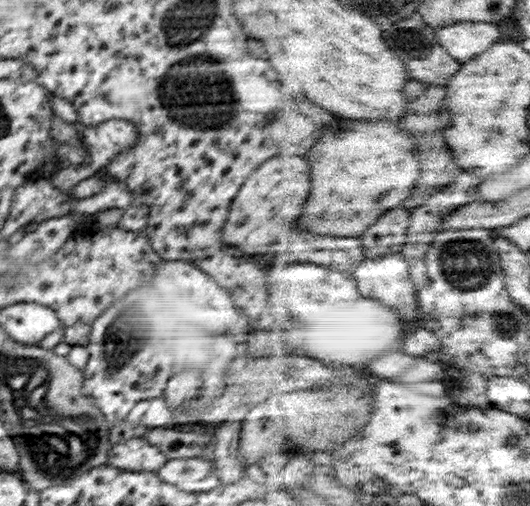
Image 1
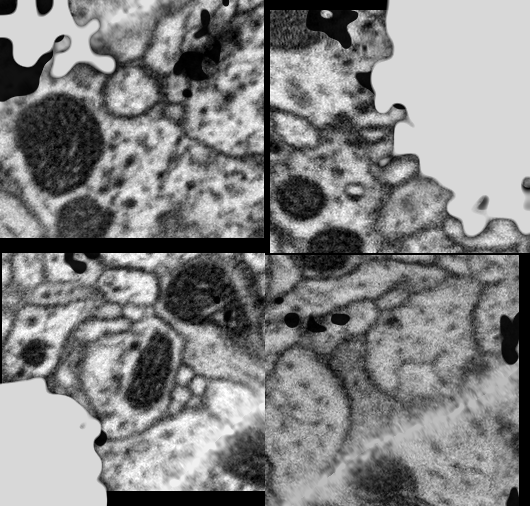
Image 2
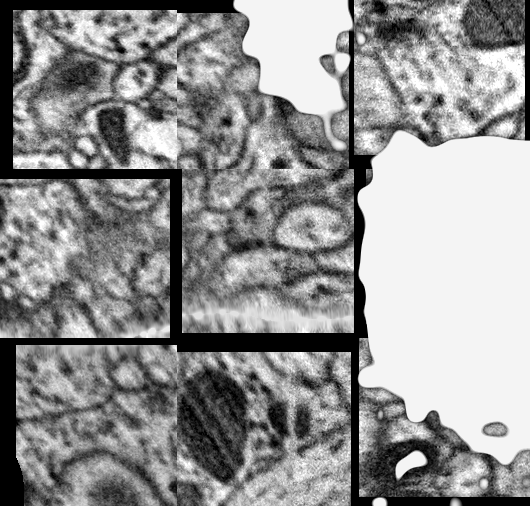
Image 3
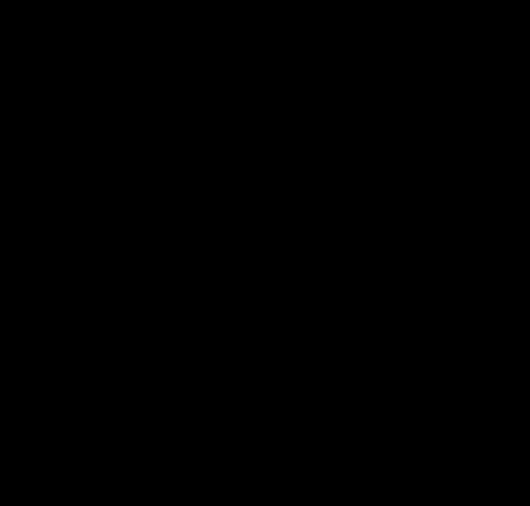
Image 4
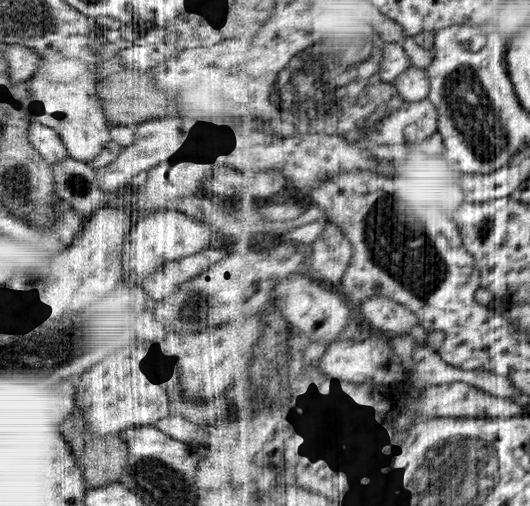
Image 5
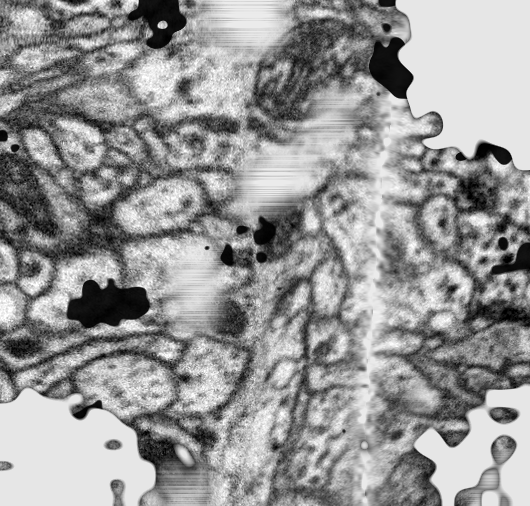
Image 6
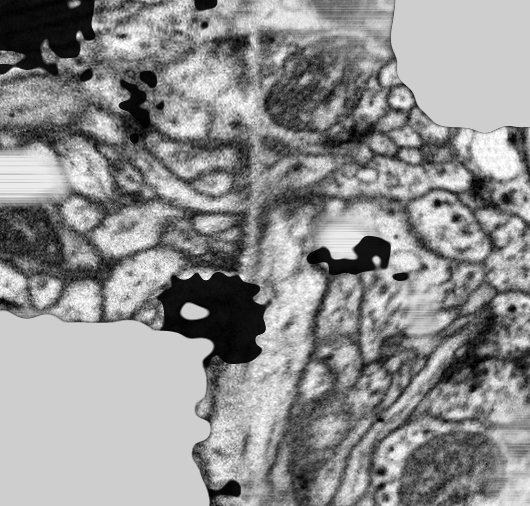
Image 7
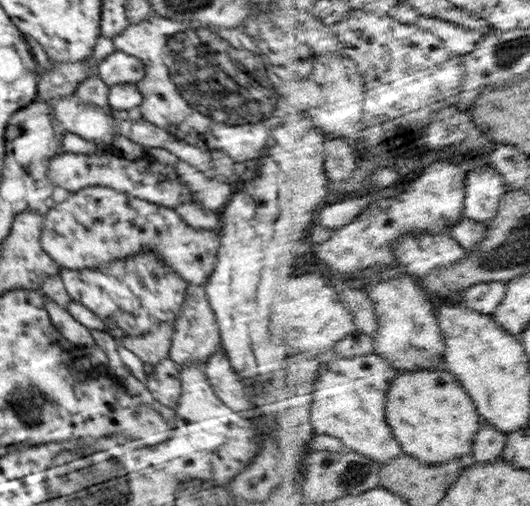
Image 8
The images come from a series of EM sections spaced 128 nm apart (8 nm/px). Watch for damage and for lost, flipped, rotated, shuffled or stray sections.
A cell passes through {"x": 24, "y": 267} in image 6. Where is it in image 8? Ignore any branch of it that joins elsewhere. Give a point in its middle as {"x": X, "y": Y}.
{"x": 487, "y": 297}

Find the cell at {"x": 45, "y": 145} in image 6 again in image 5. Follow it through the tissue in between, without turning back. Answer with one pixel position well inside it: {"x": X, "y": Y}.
{"x": 45, "y": 143}

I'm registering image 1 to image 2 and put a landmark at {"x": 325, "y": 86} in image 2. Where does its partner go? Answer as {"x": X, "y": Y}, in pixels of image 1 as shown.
{"x": 474, "y": 432}

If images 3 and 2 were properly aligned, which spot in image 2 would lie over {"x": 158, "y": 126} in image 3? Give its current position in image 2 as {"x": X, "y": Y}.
{"x": 115, "y": 347}

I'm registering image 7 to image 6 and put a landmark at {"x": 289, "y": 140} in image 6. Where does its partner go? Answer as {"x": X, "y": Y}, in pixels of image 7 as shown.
{"x": 305, "y": 146}

